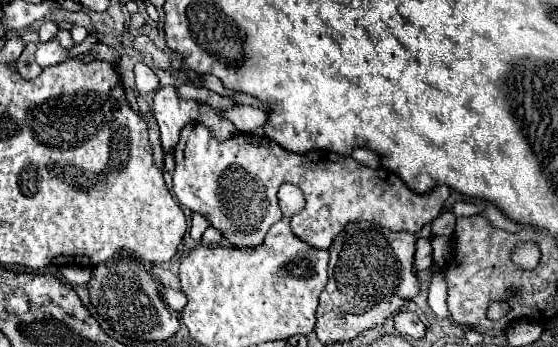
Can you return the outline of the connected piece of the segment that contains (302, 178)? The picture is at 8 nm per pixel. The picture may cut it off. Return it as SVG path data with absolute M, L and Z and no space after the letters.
M185 126L181 130L181 138L175 146L175 174L173 174L173 192L183 206L193 212L199 212L209 218L211 226L215 226L223 238L227 238L233 246L257 246L263 242L267 230L283 218L283 212L277 202L277 190L281 184L289 182L303 190L305 194L305 208L291 216L291 230L297 238L307 242L315 248L329 248L333 238L341 232L341 228L355 220L369 220L387 230L407 230L419 232L425 224L431 224L443 210L443 202L449 196L447 186L435 186L431 192L417 194L409 190L403 180L385 168L369 168L351 156L343 156L337 152L307 152L307 154L293 154L283 150L269 138L237 134L227 142L219 142L211 136L211 132L203 126Z

